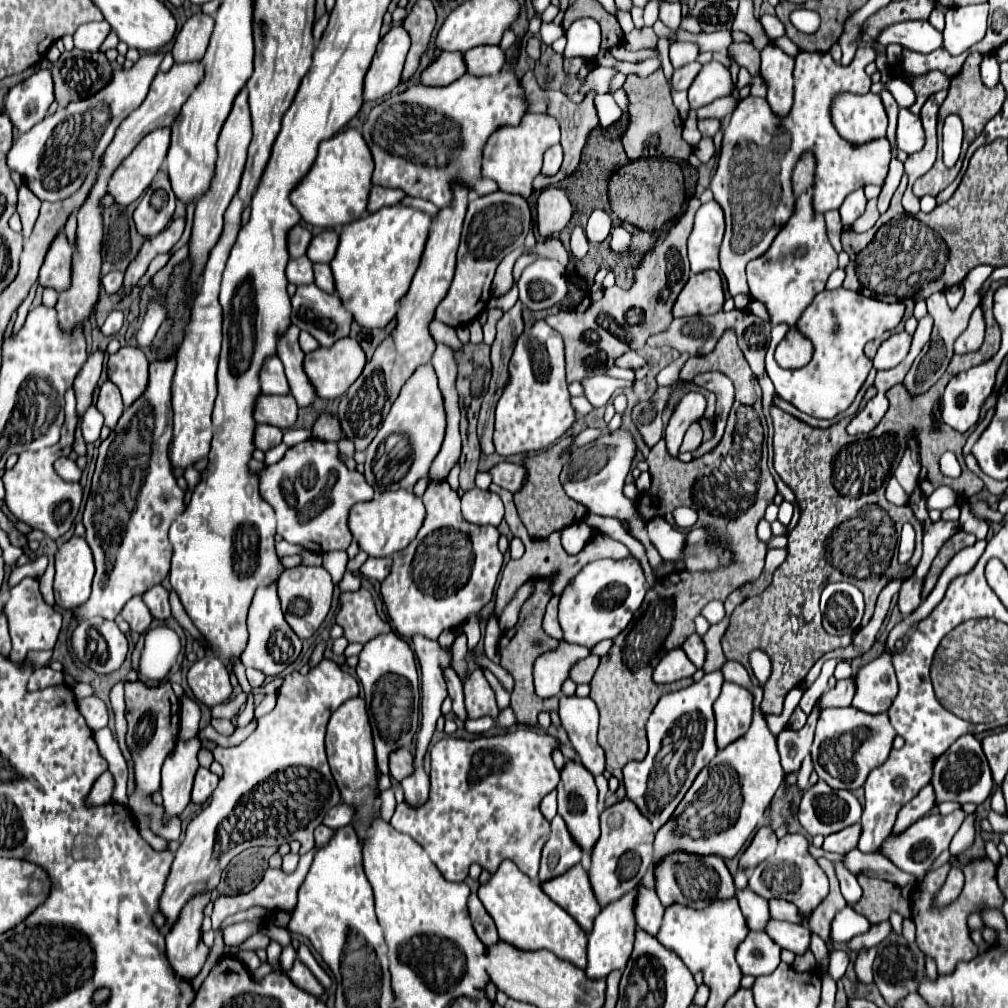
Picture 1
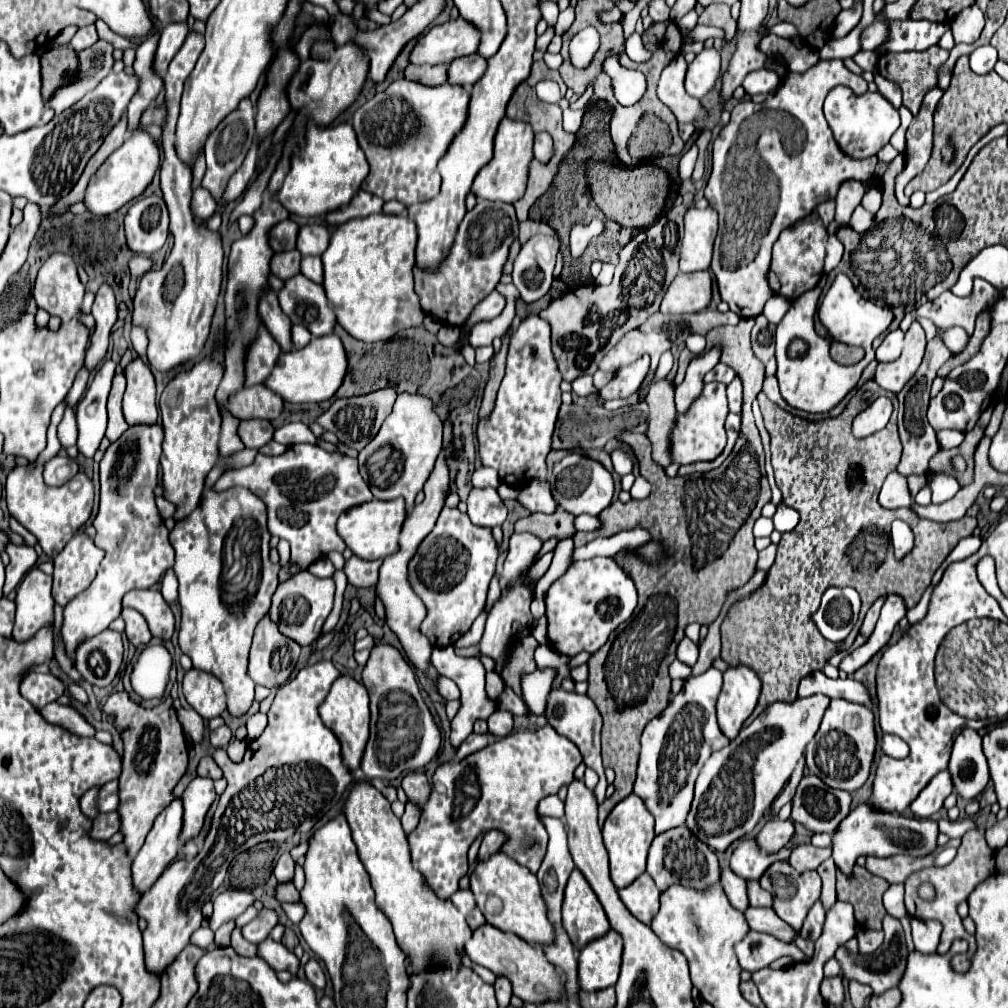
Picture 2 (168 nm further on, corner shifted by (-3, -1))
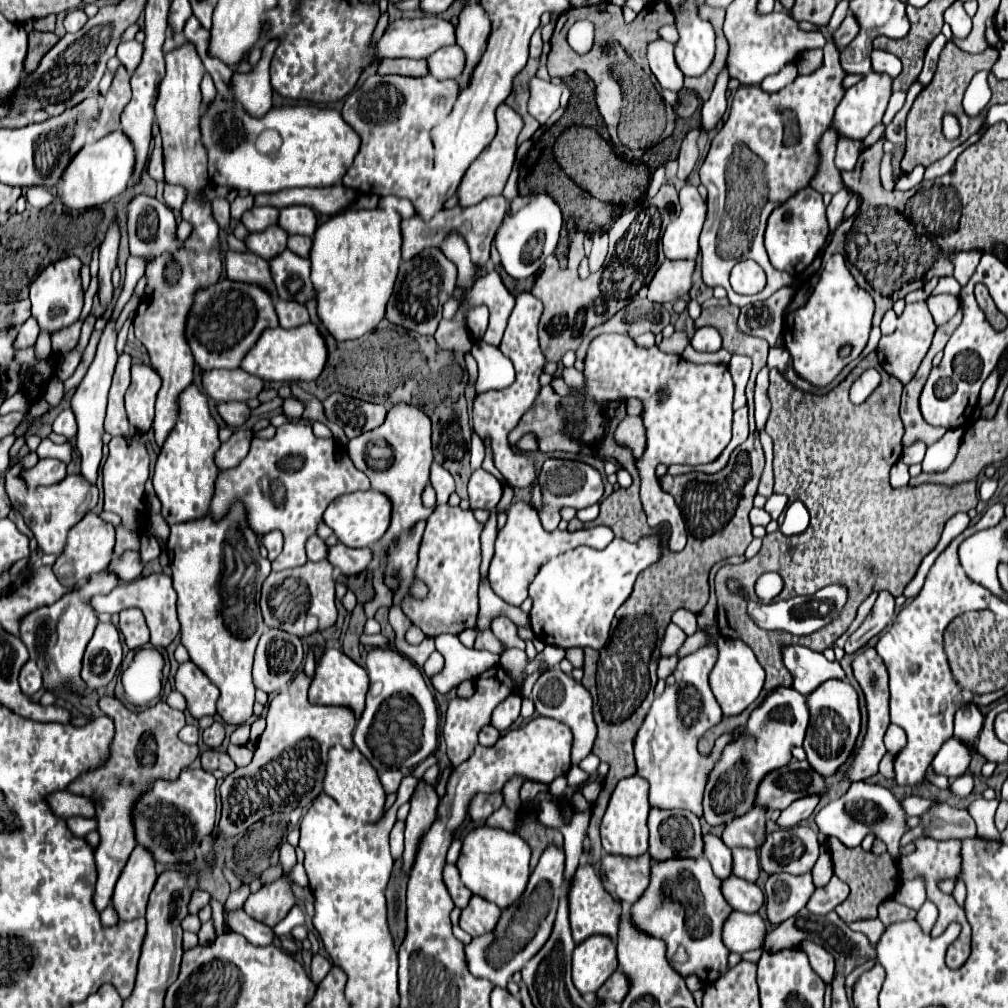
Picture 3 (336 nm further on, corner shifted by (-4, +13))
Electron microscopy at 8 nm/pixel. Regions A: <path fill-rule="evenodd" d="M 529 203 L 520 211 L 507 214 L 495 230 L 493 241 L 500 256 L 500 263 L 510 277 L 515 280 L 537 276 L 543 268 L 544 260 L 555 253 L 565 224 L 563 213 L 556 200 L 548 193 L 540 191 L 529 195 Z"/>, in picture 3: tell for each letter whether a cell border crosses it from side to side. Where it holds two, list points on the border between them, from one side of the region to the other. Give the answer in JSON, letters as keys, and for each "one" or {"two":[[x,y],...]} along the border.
{"A":"one"}

